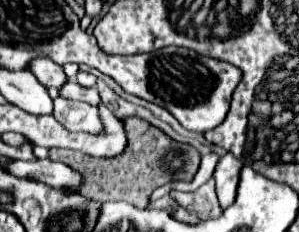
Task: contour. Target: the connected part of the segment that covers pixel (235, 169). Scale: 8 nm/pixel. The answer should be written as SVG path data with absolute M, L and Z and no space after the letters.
M226 153L224 157L220 157L220 161L216 165L216 171L214 171L216 193L218 193L218 201L220 201L222 209L230 207L236 199L240 169L242 169L242 163L232 153Z

